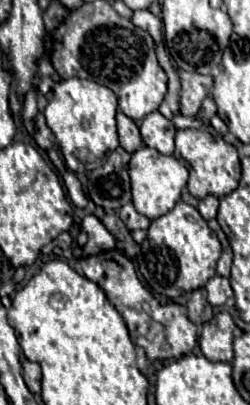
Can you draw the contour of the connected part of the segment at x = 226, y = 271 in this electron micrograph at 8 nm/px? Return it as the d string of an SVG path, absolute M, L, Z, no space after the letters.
M222 238L222 256L220 256L220 260L218 260L218 274L220 276L230 276L230 266L232 266L232 248L230 248L230 244L226 242L226 238Z

